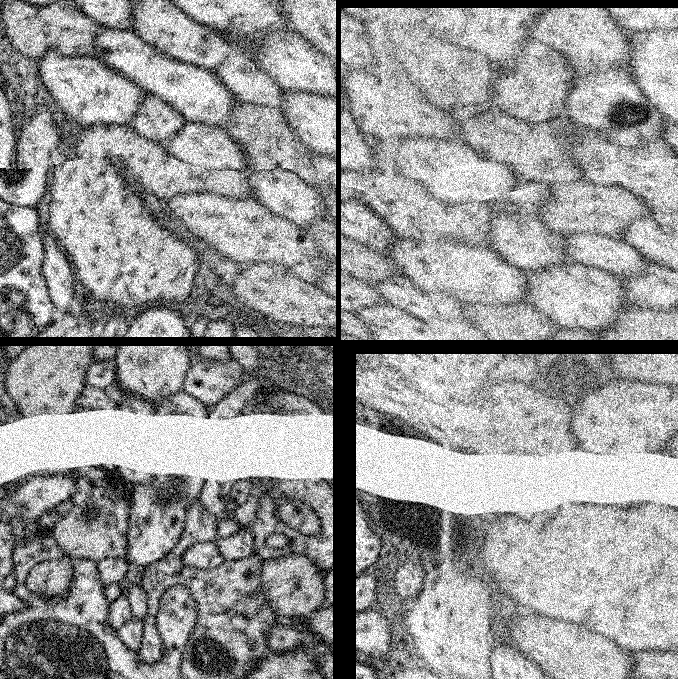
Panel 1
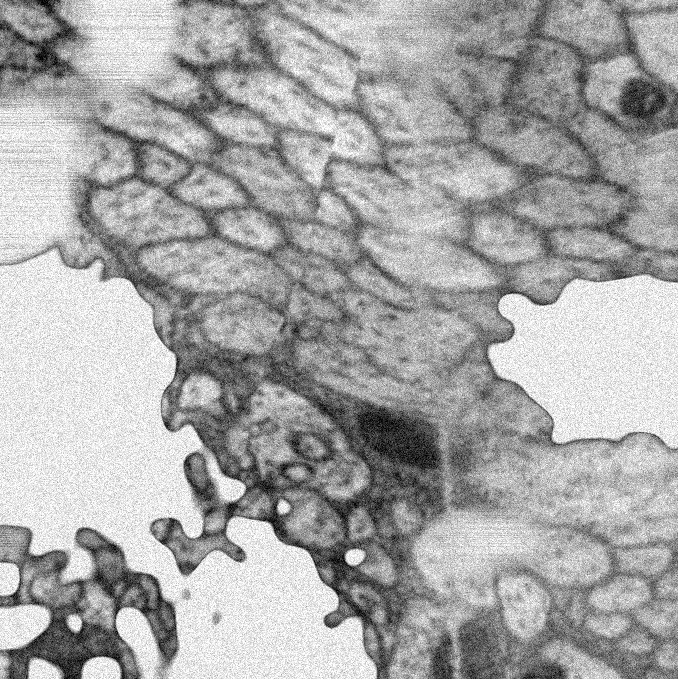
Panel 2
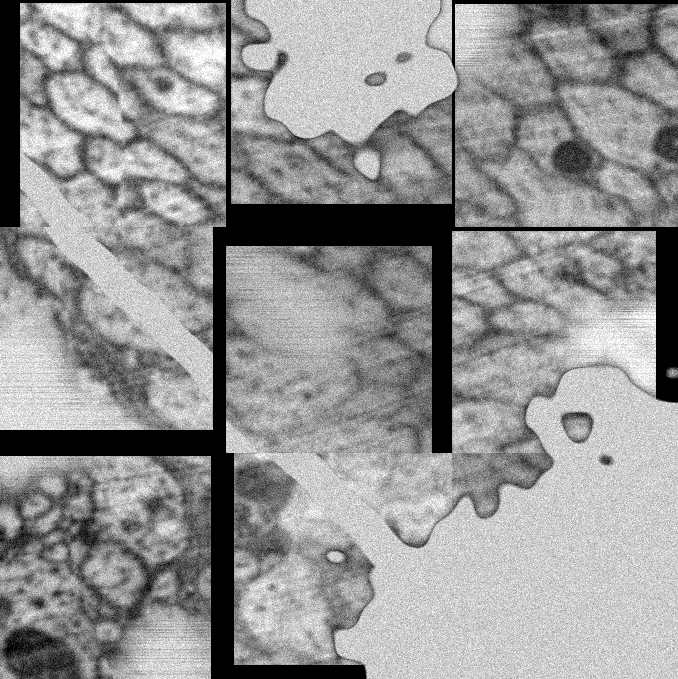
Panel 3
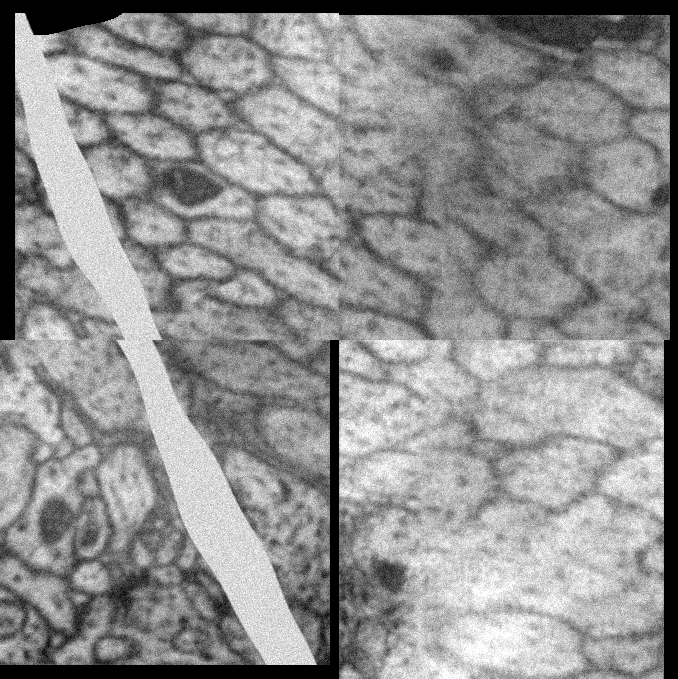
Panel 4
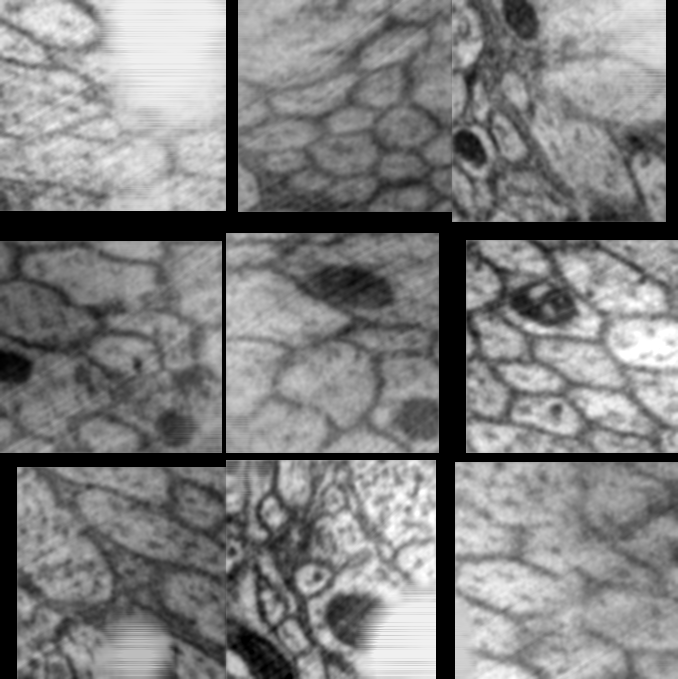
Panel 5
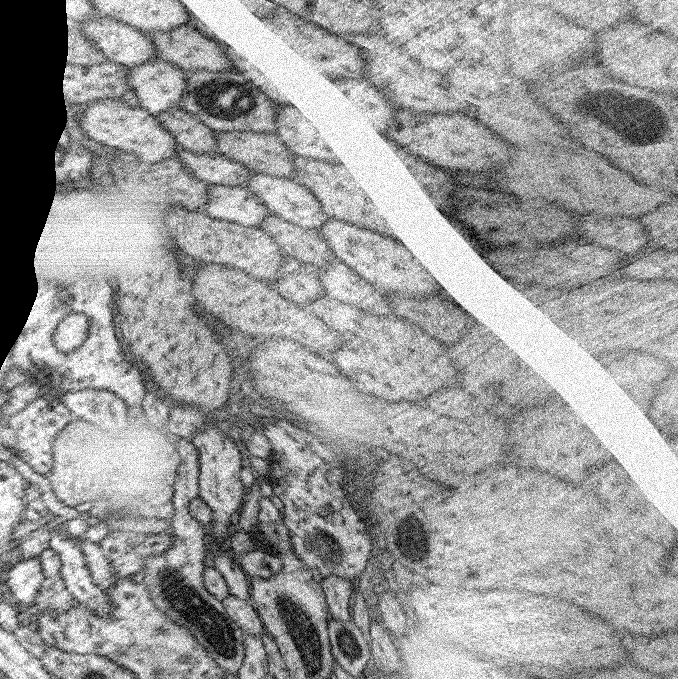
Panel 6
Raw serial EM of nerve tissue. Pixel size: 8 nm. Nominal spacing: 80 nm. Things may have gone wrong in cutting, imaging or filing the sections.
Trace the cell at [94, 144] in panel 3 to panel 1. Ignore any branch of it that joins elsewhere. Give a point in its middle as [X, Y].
[155, 121]

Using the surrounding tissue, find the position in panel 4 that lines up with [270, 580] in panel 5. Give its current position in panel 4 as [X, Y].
[71, 643]

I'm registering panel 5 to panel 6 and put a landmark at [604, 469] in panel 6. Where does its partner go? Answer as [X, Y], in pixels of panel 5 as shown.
[253, 405]

